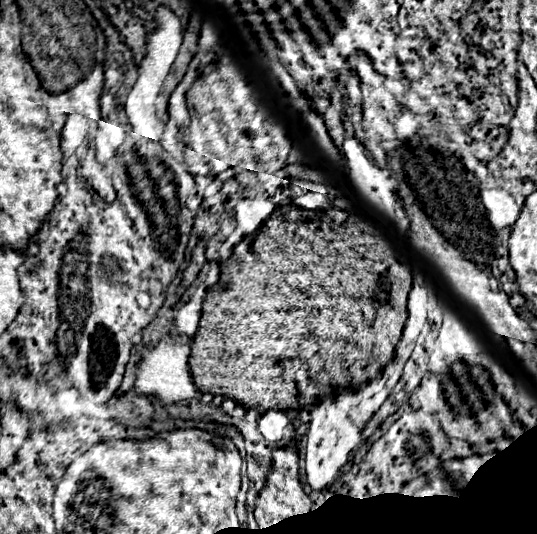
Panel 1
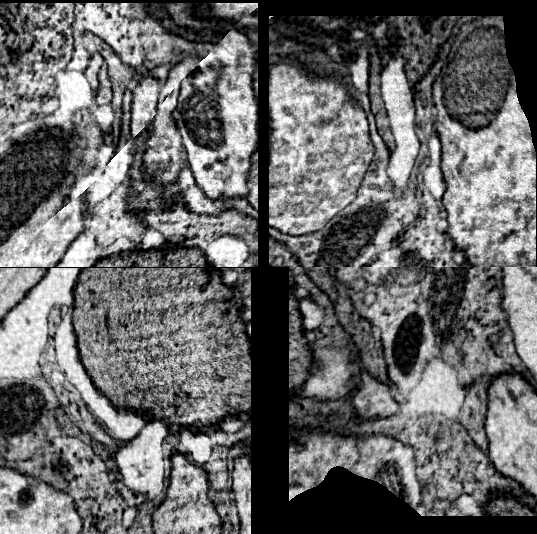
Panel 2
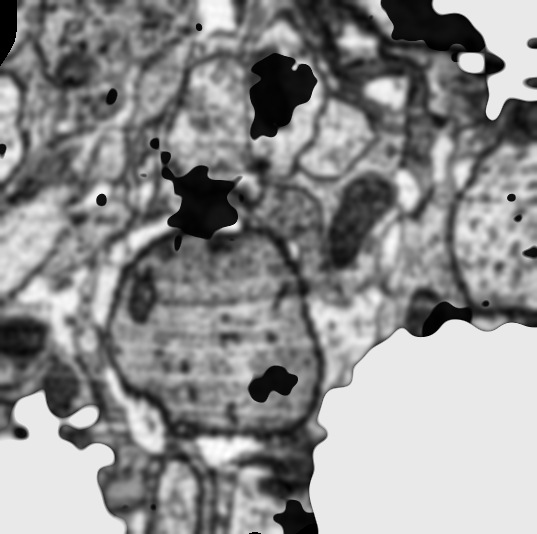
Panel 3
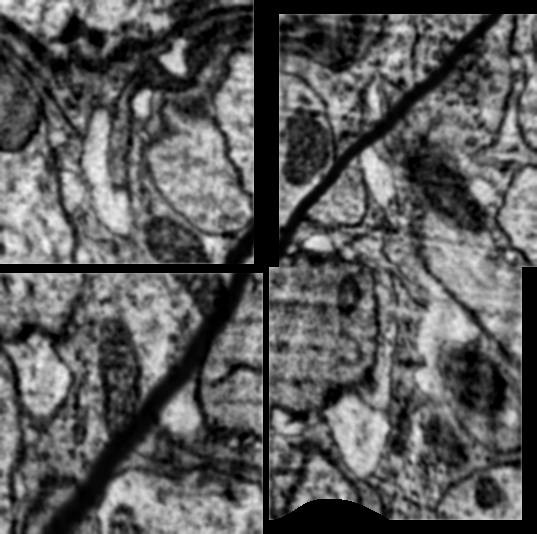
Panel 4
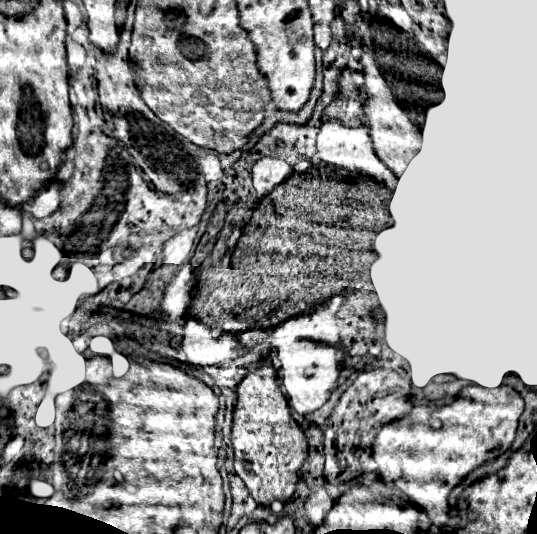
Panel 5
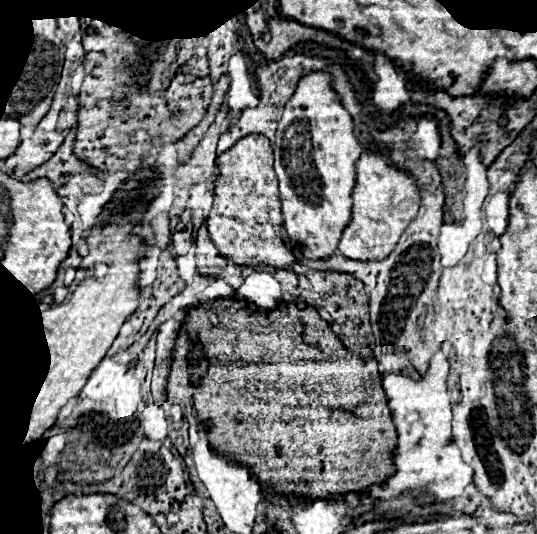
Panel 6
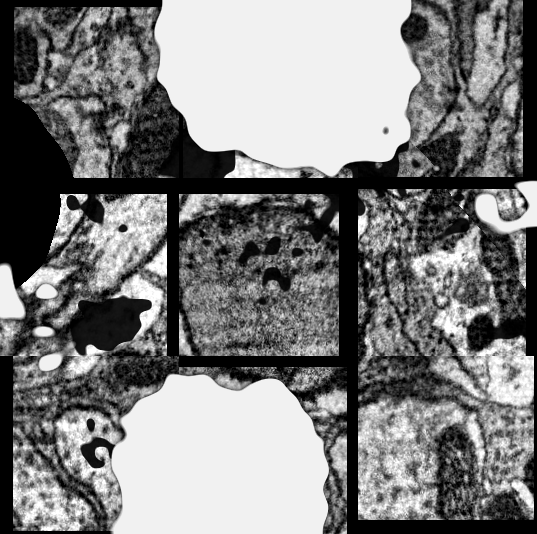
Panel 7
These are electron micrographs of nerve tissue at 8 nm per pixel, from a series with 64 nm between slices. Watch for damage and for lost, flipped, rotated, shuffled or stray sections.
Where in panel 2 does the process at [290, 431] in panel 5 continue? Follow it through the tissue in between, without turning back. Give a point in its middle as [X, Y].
[186, 513]

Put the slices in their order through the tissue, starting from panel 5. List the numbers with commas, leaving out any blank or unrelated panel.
5, 7, 2, 1, 4, 6, 3

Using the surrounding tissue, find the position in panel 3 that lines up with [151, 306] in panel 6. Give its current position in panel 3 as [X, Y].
[100, 224]

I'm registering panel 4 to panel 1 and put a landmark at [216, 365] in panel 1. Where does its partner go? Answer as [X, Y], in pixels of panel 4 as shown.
[225, 380]

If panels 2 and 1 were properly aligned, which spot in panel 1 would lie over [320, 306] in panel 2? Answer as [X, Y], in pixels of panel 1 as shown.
[184, 304]

